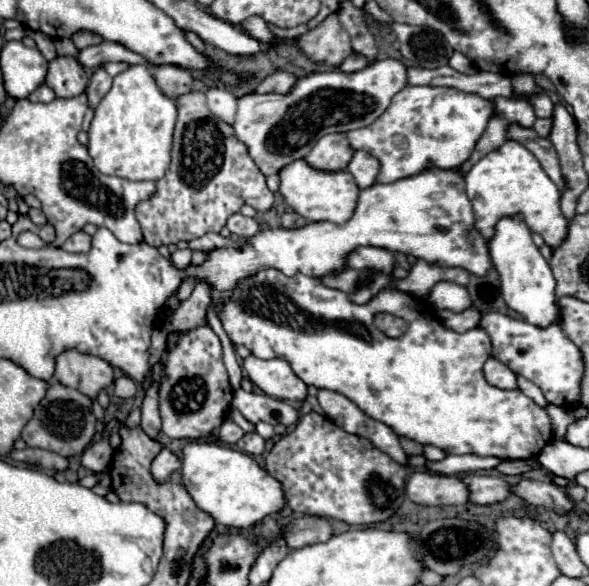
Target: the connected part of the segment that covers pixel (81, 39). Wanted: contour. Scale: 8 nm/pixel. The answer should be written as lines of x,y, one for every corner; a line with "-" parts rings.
78,32
72,36
72,42
76,44
76,48
88,48
88,46
96,46
96,44
102,44
102,38
96,36
96,34
90,34
90,32

